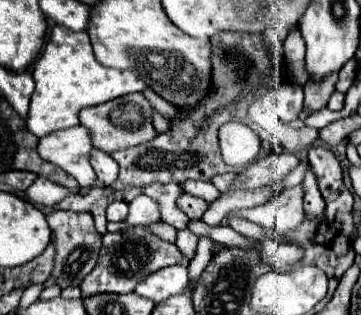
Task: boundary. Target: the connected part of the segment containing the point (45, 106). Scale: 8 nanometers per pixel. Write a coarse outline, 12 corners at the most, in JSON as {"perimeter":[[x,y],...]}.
{"perimeter":[[53,27],[25,123],[75,127],[83,107],[145,89],[101,65],[85,31]]}

